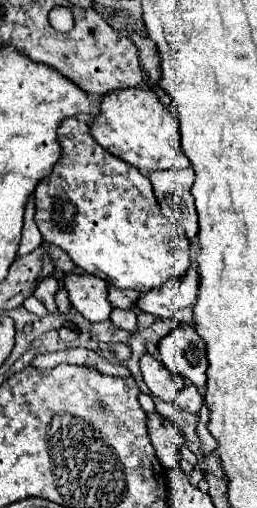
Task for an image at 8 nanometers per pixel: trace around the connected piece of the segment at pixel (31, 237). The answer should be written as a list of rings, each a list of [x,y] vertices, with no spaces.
[[[31,195],[25,207],[24,224],[22,228],[22,238],[19,249],[17,251],[17,257],[24,256],[36,248],[38,248],[43,238],[39,229],[34,221],[35,204],[34,196]]]

